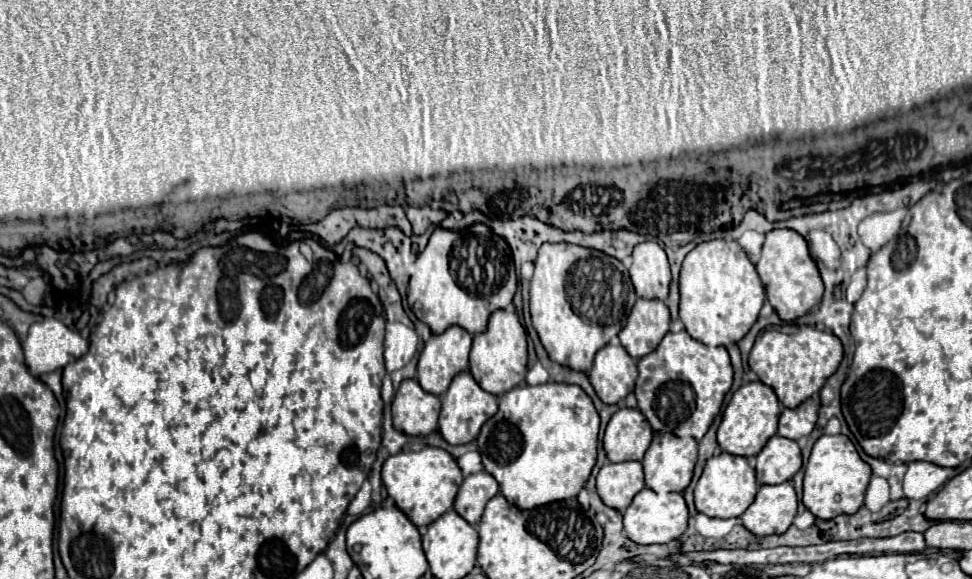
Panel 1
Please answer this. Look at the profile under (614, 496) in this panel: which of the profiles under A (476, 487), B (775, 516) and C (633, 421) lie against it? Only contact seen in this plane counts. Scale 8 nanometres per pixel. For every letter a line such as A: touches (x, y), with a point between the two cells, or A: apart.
A: apart
B: apart
C: touches (624, 461)

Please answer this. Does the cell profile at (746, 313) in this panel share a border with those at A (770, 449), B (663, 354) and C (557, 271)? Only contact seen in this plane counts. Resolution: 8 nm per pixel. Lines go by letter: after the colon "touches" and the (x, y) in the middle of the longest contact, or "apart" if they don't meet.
A: apart
B: touches (702, 341)
C: apart

